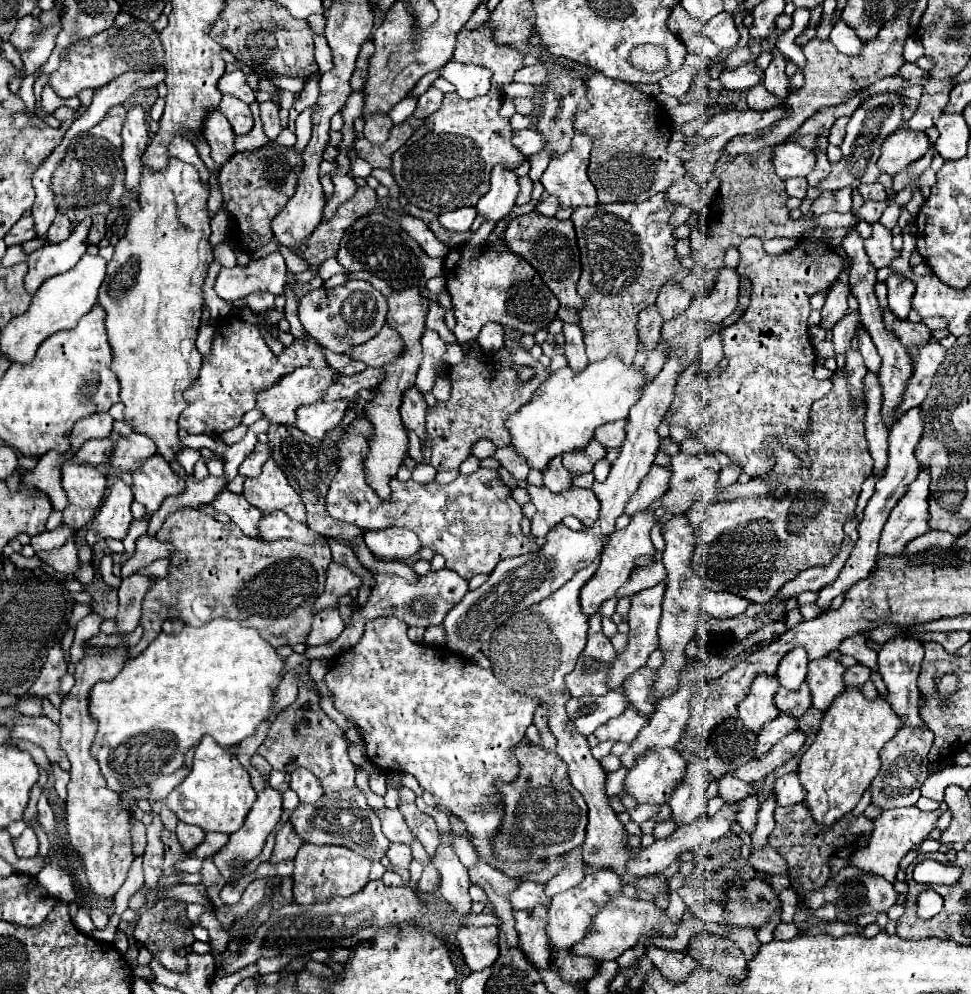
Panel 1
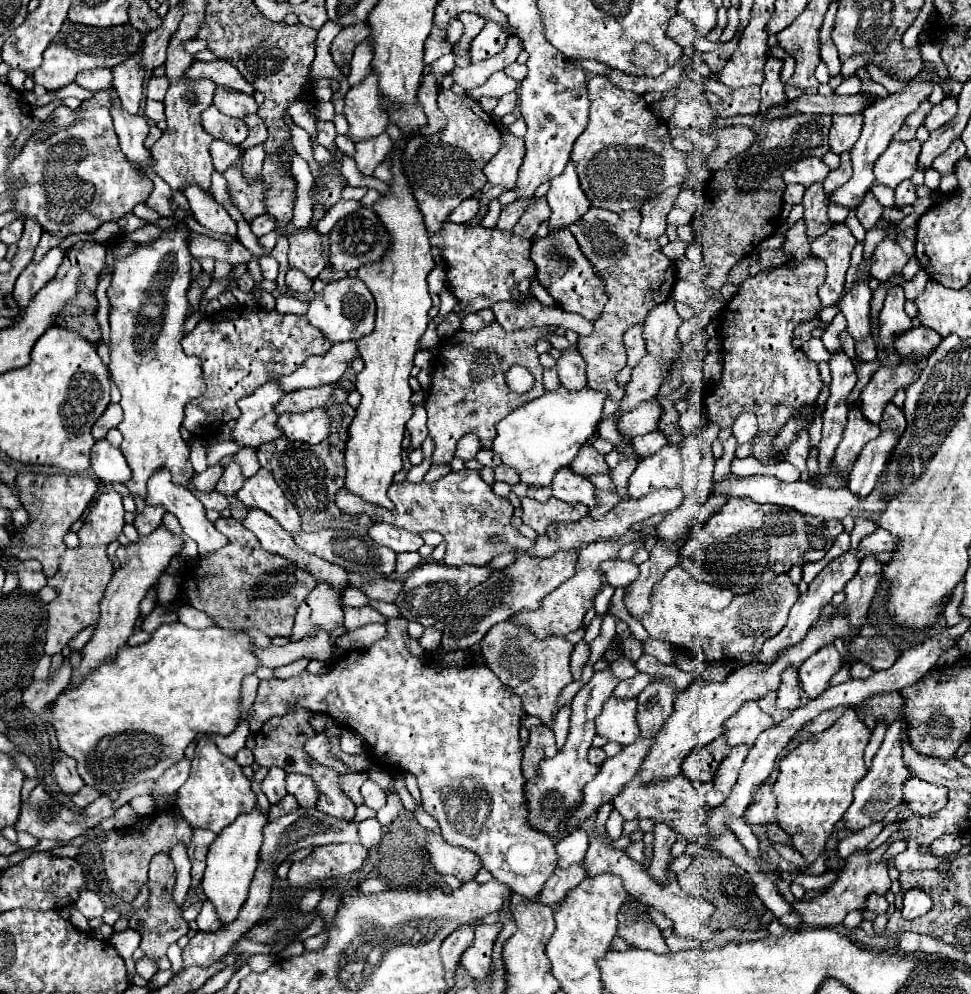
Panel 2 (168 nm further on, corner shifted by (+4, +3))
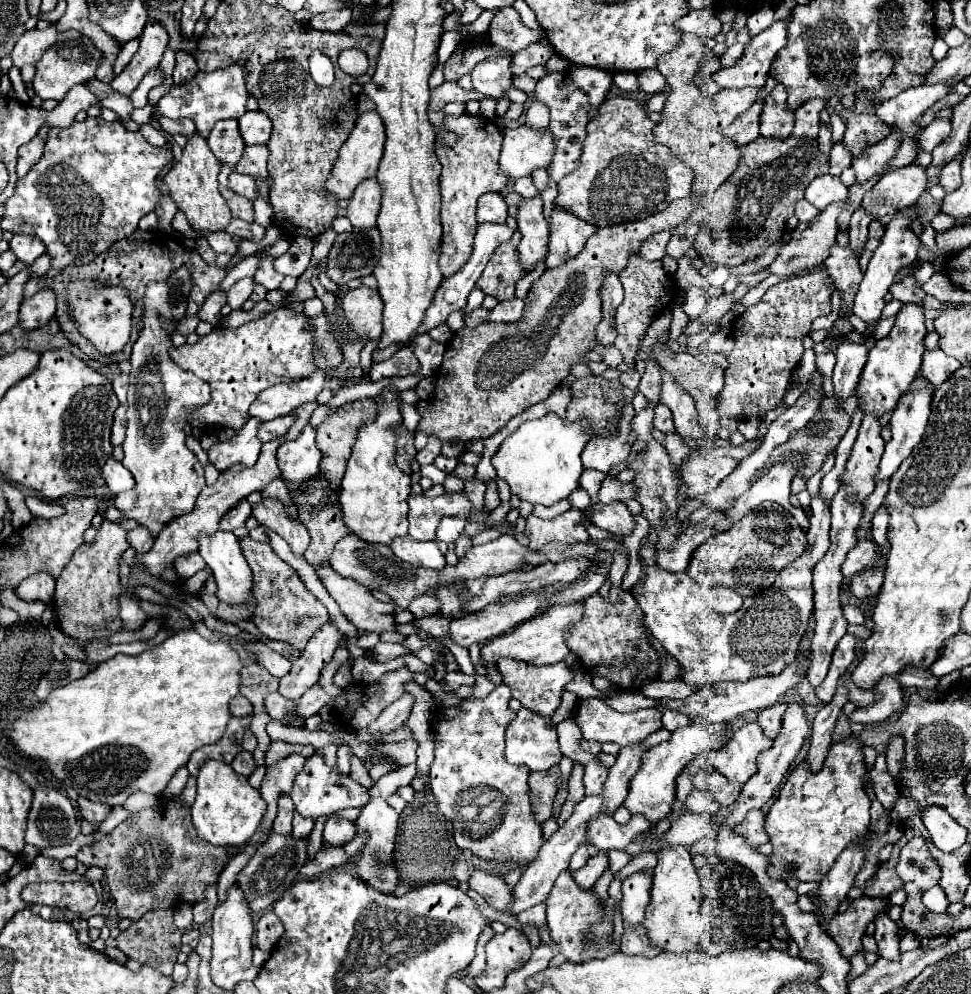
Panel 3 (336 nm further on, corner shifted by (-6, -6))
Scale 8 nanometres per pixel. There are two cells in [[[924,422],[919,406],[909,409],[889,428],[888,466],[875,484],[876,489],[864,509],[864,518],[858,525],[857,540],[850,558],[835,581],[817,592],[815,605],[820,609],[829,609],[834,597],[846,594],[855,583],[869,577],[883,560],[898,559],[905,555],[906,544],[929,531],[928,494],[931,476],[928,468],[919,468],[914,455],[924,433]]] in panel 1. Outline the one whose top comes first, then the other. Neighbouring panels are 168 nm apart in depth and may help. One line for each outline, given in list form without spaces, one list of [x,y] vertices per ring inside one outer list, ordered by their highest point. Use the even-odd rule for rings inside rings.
[[[919,406],[909,409],[907,413],[897,418],[897,421],[889,428],[888,466],[884,471],[884,475],[881,475],[881,478],[875,484],[876,489],[864,509],[864,518],[862,523],[858,525],[857,540],[853,544],[850,558],[844,564],[843,569],[840,570],[840,574],[835,581],[830,583],[830,585],[825,585],[817,592],[818,599],[815,599],[815,605],[820,609],[829,609],[828,607],[830,607],[834,597],[846,594],[846,591],[851,589],[855,583],[866,579],[873,572],[881,529],[884,528],[884,524],[888,521],[888,516],[894,506],[904,497],[904,494],[910,488],[910,484],[916,480],[917,474],[921,471],[914,453],[924,433],[924,422],[922,410]]]
[[[921,468],[917,474],[916,480],[910,484],[907,493],[894,506],[892,512],[888,516],[888,521],[881,529],[880,539],[877,546],[876,561],[873,570],[877,570],[877,566],[887,559],[898,559],[905,555],[906,544],[912,539],[916,539],[919,535],[924,535],[929,531],[928,525],[928,494],[931,476],[928,468]]]

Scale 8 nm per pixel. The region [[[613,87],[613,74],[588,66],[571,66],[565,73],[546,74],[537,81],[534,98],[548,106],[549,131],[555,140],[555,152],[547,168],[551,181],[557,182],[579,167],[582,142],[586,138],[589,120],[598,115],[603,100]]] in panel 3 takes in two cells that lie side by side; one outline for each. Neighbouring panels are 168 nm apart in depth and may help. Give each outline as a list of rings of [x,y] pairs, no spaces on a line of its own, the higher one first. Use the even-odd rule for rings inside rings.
[[[571,66],[567,70],[572,83],[581,89],[589,98],[588,119],[598,115],[598,109],[603,100],[607,99],[610,88],[613,87],[613,74],[588,66]]]
[[[567,72],[546,74],[545,77],[539,79],[535,87],[534,98],[546,104],[550,111],[548,128],[555,140],[555,152],[547,171],[551,181],[557,182],[580,165],[582,142],[586,138],[586,126],[589,123],[589,98],[572,83]]]

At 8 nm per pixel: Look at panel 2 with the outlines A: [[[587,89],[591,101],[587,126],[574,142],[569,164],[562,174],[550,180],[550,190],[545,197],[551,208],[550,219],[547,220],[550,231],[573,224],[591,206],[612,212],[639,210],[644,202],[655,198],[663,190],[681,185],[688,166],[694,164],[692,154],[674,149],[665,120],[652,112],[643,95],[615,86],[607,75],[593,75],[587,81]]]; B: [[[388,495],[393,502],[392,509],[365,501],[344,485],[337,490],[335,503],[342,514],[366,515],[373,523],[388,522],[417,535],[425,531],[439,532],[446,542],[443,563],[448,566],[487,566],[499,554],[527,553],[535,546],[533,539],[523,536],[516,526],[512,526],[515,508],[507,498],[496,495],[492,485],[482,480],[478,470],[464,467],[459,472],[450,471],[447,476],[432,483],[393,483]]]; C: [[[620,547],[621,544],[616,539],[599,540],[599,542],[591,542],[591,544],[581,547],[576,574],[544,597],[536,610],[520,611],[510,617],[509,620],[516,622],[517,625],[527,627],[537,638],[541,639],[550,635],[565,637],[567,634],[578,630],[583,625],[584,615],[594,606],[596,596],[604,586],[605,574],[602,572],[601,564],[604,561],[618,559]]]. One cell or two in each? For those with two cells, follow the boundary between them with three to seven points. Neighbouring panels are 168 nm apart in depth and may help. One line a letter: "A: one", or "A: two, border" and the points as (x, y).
A: two, border (571, 161), (575, 163), (580, 188), (591, 205)
B: one
C: one

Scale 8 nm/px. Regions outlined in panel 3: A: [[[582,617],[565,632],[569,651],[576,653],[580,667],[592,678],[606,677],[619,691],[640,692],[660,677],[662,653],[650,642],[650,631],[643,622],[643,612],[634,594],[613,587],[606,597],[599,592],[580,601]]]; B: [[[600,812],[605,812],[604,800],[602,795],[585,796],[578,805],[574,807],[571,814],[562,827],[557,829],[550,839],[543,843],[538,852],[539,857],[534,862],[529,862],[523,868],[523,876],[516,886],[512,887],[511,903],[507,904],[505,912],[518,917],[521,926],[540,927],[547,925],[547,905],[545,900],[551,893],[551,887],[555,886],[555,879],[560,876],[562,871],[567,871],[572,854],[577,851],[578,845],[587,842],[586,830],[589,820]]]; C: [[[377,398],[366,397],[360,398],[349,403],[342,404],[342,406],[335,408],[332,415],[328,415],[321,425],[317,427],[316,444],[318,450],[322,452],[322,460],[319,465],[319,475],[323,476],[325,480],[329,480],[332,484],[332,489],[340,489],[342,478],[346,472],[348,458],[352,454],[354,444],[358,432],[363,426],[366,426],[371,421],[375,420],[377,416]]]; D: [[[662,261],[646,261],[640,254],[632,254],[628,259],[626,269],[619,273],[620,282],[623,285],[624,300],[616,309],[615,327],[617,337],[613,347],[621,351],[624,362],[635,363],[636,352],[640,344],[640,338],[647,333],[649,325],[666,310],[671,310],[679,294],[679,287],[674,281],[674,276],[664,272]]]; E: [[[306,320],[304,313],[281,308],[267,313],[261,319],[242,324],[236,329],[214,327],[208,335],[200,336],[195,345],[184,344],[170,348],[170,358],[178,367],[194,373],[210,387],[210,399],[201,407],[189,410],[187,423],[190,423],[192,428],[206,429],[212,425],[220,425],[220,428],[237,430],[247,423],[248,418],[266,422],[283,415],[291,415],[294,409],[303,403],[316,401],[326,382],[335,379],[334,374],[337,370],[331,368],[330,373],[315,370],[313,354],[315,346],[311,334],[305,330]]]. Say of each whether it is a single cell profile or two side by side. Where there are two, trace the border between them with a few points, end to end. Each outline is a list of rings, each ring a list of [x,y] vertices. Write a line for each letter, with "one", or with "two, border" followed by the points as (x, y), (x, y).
A: one
B: two, border (544, 902), (529, 906), (517, 916)
C: one
D: one
E: two, border (314, 369), (304, 378), (294, 381), (281, 380), (268, 386), (249, 405), (249, 417)

